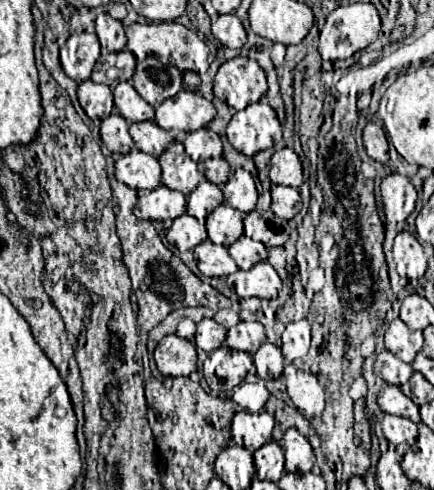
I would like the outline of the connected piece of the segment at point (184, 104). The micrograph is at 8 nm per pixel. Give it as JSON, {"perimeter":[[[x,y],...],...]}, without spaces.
{"perimeter":[[[184,89],[156,107],[156,123],[166,131],[180,129],[190,133],[206,127],[214,117],[216,109],[210,101],[206,101],[200,93]]]}

